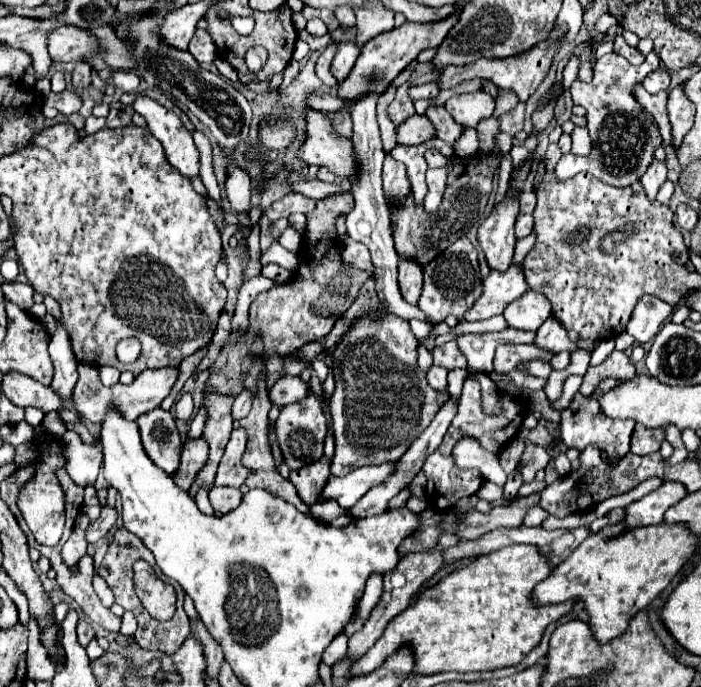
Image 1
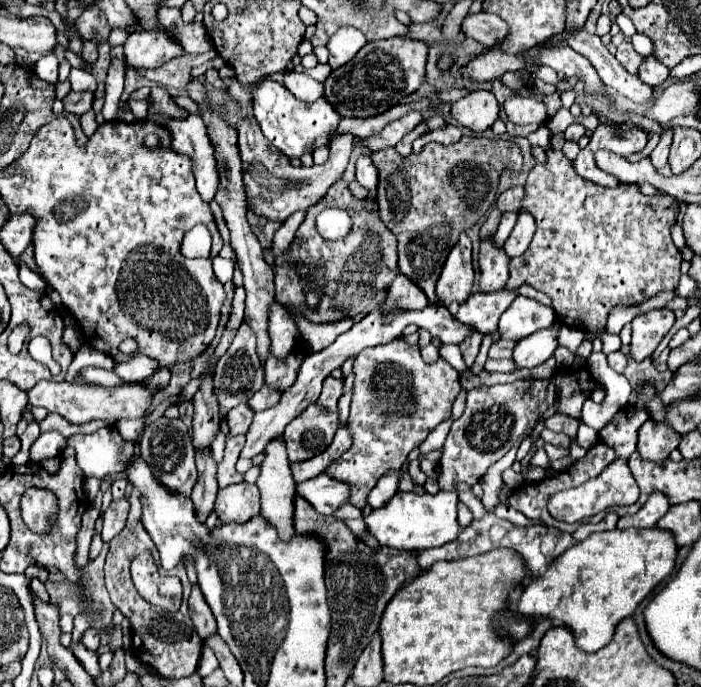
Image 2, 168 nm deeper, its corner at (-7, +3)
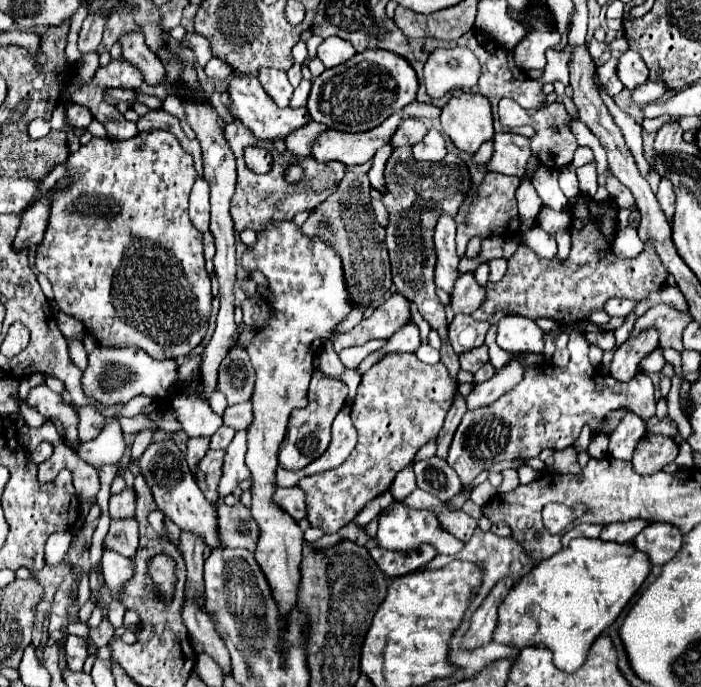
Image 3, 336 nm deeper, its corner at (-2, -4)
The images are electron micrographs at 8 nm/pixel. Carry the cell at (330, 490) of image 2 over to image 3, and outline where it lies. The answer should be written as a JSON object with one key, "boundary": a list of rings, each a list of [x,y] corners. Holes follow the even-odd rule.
{"boundary":[[[276,487],[272,501],[286,511],[288,515],[292,515],[292,519],[304,519],[306,517],[306,507],[304,507],[304,491],[300,491],[298,487],[290,487],[290,489],[282,489]]]}

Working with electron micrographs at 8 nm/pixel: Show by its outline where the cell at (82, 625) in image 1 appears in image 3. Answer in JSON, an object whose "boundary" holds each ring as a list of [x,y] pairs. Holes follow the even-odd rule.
{"boundary":[[[68,635],[68,641],[66,641],[66,657],[68,657],[68,669],[72,671],[82,671],[82,665],[88,657],[88,651],[86,651],[86,641],[76,637],[76,635]]]}

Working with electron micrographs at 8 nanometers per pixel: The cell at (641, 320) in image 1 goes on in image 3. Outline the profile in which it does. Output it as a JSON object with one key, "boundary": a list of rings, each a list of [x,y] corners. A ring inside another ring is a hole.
{"boundary":[[[644,331],[644,335],[638,335],[636,339],[628,339],[620,347],[616,347],[616,353],[610,363],[610,375],[616,381],[630,381],[636,375],[638,363],[642,357],[658,347],[656,343],[656,331]]]}

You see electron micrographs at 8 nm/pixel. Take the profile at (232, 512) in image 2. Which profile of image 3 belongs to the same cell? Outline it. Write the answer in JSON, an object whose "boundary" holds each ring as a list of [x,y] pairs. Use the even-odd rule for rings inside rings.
{"boundary":[[[216,503],[216,511],[218,511],[218,527],[220,527],[222,543],[230,549],[240,547],[254,553],[260,531],[250,511],[242,503],[234,507]]]}

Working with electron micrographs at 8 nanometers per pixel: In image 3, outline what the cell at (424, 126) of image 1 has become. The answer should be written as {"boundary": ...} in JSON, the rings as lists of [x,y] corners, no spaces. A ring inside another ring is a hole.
{"boundary":[[[400,113],[390,115],[380,127],[364,133],[342,133],[328,129],[316,137],[312,157],[316,161],[340,161],[344,165],[360,165],[374,157],[374,153],[390,141],[400,125]]]}

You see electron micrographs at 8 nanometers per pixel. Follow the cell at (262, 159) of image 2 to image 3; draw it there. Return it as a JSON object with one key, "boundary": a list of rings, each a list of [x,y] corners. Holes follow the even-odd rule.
{"boundary":[[[236,121],[226,125],[226,139],[228,139],[228,143],[236,155],[236,161],[238,161],[238,181],[236,181],[236,191],[234,191],[232,207],[230,207],[234,231],[242,231],[242,229],[258,231],[270,219],[292,219],[298,211],[316,209],[338,187],[338,183],[346,171],[346,167],[338,161],[319,163],[311,155],[299,157],[301,159],[298,160],[298,157],[290,151],[278,153],[272,141],[258,141],[242,123],[236,123]],[[248,145],[266,147],[274,155],[274,171],[270,171],[266,175],[258,175],[254,171],[250,171],[246,167],[244,155],[242,155],[244,147],[248,147]],[[292,164],[299,164],[305,172],[303,181],[294,183],[294,185],[286,183],[286,179],[284,179],[284,169]]]}

